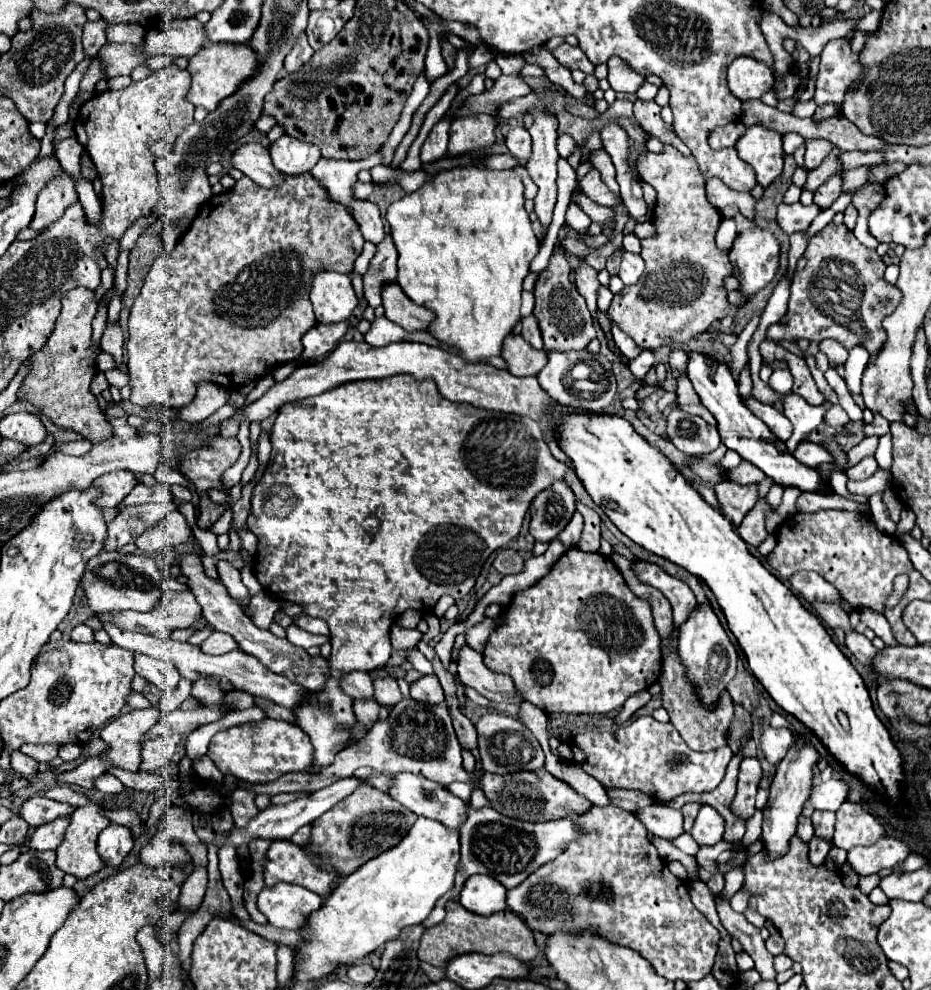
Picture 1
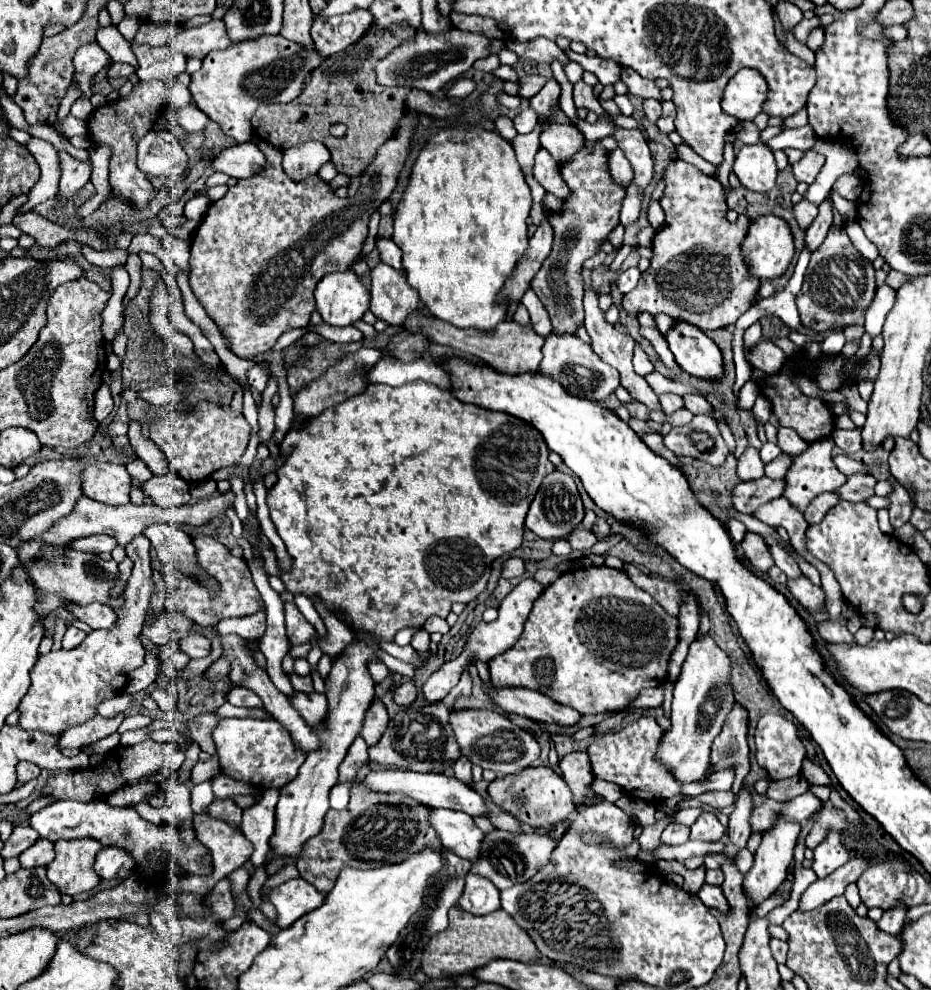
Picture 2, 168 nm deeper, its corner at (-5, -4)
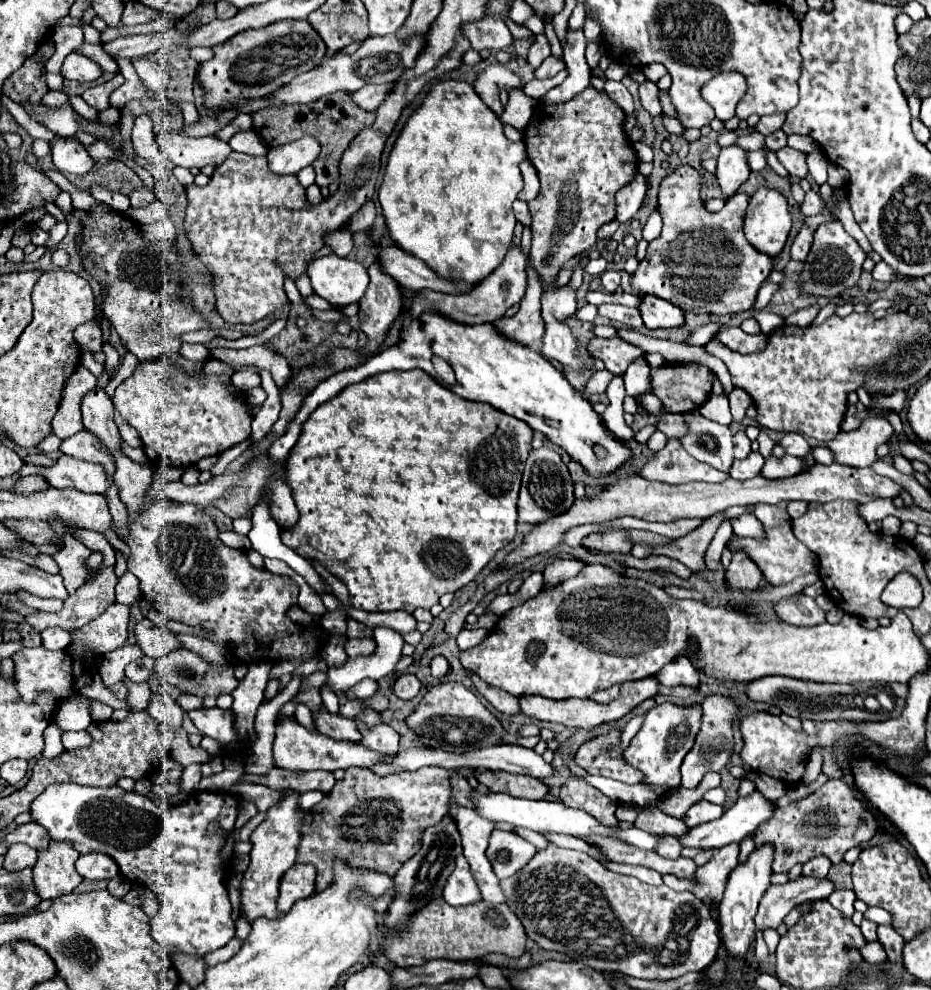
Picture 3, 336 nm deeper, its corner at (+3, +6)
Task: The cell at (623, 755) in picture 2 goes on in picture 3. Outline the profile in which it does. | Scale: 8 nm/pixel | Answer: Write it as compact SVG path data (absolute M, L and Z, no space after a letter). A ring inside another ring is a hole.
M612 729L606 735L584 741L576 751L576 763L590 775L604 775L628 785L636 785L642 781L642 773L632 765L628 765L622 759L620 751L612 751L612 753L606 751L608 745L618 743L618 737L620 731Z

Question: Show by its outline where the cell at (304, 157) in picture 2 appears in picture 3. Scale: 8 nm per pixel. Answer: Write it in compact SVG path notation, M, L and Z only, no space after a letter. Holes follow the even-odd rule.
M302 137L294 143L286 143L280 147L270 147L268 165L272 173L280 175L296 175L300 169L312 165L320 153L320 145L314 137Z

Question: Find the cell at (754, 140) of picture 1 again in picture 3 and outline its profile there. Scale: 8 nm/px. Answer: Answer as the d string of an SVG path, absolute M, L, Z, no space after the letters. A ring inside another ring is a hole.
M736 145L724 147L724 149L720 149L716 163L718 163L716 165L718 187L724 195L724 201L728 201L750 175L750 169L746 163L746 151Z

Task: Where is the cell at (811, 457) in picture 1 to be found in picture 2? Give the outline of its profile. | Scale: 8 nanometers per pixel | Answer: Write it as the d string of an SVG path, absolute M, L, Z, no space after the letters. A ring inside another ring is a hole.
M836 455L836 457L834 457L834 463L836 463L836 467L838 467L842 473L846 473L846 475L866 471L866 467L864 467L862 463L858 463L858 461L850 459L848 455Z

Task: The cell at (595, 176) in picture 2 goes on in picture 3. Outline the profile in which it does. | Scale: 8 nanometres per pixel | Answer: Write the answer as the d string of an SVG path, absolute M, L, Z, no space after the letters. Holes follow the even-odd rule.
M588 85L582 93L578 93L574 99L566 101L566 103L558 103L558 105L544 105L544 103L536 103L534 105L534 113L532 113L532 119L530 123L526 125L524 129L524 143L526 143L526 153L528 153L528 161L534 165L534 169L538 171L538 177L540 177L540 183L542 183L542 189L540 189L540 195L534 199L534 201L528 201L528 207L530 207L530 213L532 213L532 251L530 251L530 259L532 259L532 265L536 267L536 271L540 273L540 279L542 279L542 287L544 291L550 291L554 289L554 279L558 275L558 269L560 265L564 265L568 259L576 257L578 253L582 251L588 251L598 239L596 239L596 231L604 225L604 223L610 223L614 217L616 217L616 191L622 189L626 183L632 181L632 177L636 175L638 171L638 157L632 149L632 145L628 145L628 135L622 133L622 123L624 123L624 117L626 113L622 111L622 107L618 107L608 95L606 91L598 91L594 89L592 85Z

